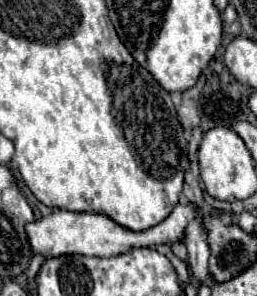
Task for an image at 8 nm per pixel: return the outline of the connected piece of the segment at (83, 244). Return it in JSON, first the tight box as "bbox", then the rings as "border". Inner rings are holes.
{"bbox":[25,203,199,259],"border":[[[191,203],[177,205],[171,215],[161,221],[159,225],[145,229],[141,233],[133,233],[129,229],[123,229],[115,221],[111,221],[105,215],[97,213],[71,213],[71,211],[53,211],[47,217],[41,217],[37,221],[31,221],[25,225],[27,241],[31,245],[33,255],[43,255],[45,259],[59,257],[59,255],[95,255],[95,257],[111,257],[125,251],[131,251],[135,247],[149,247],[153,243],[173,243],[183,237],[185,225],[199,213],[199,209]]]}

